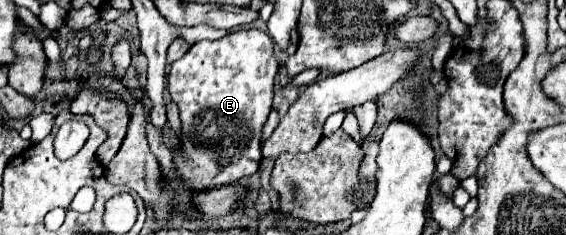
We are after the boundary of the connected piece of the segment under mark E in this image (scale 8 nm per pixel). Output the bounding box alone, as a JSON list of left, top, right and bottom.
[167,29,279,209]

